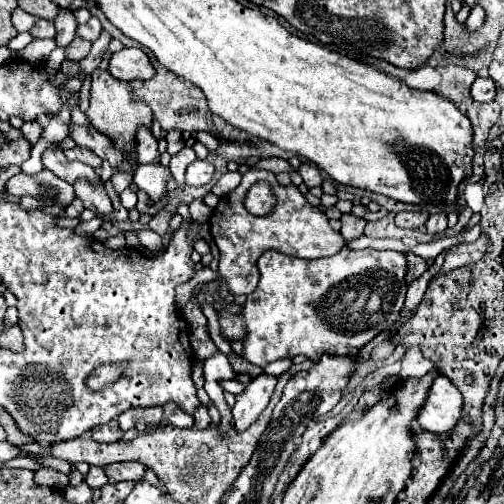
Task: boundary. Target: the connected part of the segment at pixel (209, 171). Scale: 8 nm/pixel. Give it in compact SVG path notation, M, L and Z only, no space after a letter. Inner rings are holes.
M195 159L187 167L187 183L189 185L205 185L211 181L213 173L215 173L215 167L207 159Z

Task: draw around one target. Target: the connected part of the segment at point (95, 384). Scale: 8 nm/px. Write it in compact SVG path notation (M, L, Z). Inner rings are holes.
M101 365L99 369L93 371L93 375L87 379L87 385L95 389L103 389L103 385L109 385L111 381L117 381L119 373L123 373L121 365Z

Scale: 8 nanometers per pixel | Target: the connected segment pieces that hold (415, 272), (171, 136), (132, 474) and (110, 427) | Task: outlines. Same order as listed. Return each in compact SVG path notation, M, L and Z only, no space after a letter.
M407 253L407 275L405 275L405 281L411 283L413 279L417 279L419 275L423 275L427 269L427 263L425 259L413 255L413 253Z
M177 129L169 131L169 133L165 135L165 139L167 139L167 151L169 151L169 155L175 155L175 153L179 153L179 151L185 147L183 135L181 135L181 131L177 131Z
M127 461L127 463L111 463L103 467L103 471L109 477L109 483L119 483L119 481L139 481L143 477L145 467L141 463Z
M109 421L105 425L97 425L93 427L93 439L99 441L99 443L113 443L113 441L119 441L123 437L117 421Z

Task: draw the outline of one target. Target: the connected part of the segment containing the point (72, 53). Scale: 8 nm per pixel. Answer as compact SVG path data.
M75 37L73 43L65 49L65 53L67 53L67 59L79 61L79 59L87 57L89 49L91 49L91 43L89 43L89 41L85 41L85 39L81 39L81 37Z

